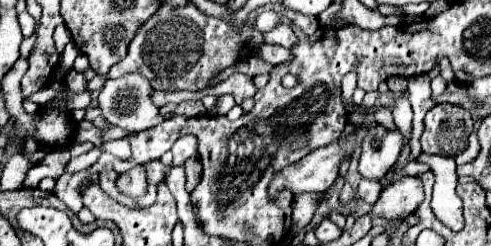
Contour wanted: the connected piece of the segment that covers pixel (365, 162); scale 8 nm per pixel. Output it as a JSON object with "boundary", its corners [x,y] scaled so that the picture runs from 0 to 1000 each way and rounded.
{"boundary":[[[778,504],[754,512],[737,561],[737,626],[729,699],[737,724],[774,732],[807,667],[823,602],[815,528],[786,528]]]}

